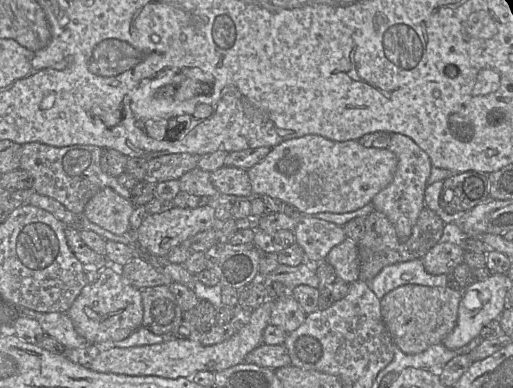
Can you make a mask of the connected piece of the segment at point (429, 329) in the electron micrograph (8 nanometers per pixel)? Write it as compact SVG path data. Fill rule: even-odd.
M408 284L387 293L381 300L383 322L394 344L406 354L417 354L442 340L454 329L458 319L460 291L446 287Z

